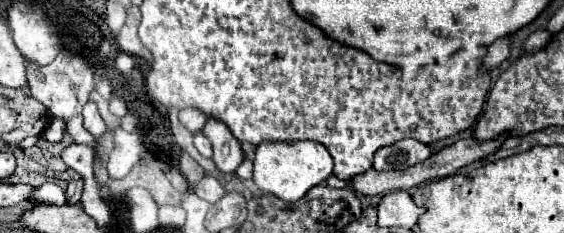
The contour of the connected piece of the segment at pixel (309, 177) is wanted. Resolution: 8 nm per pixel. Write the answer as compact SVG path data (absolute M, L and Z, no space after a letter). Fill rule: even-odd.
M267 142L255 150L253 182L267 194L297 202L307 190L325 182L333 172L333 158L319 142Z

